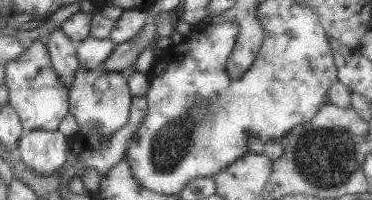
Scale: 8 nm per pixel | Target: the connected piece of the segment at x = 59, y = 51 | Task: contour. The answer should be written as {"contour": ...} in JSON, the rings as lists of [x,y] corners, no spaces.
{"contour":[[[59,27],[54,28],[48,34],[45,48],[47,49],[50,66],[52,66],[54,74],[58,76],[60,84],[68,89],[70,84],[72,84],[72,78],[74,78],[76,69],[79,68],[75,52],[77,46],[76,42],[70,41],[66,36],[61,34]]]}

